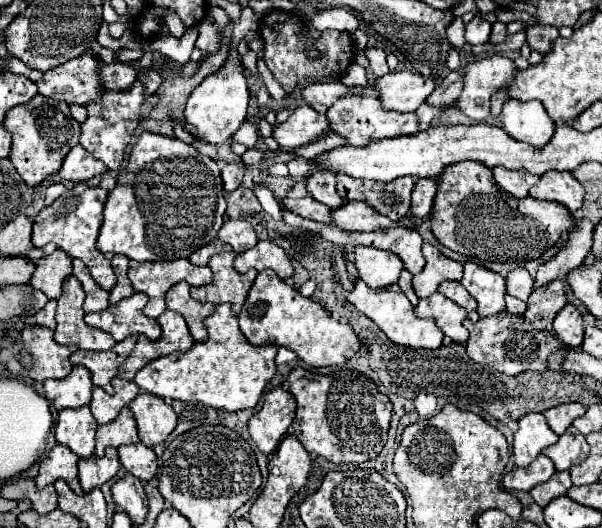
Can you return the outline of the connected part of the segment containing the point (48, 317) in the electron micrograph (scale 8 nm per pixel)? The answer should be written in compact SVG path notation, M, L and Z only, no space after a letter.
M48 301L46 307L42 311L38 311L38 315L32 315L28 317L24 323L26 325L40 325L40 327L48 327L48 329L54 329L56 327L56 321L54 321L54 311L56 311L56 301Z

